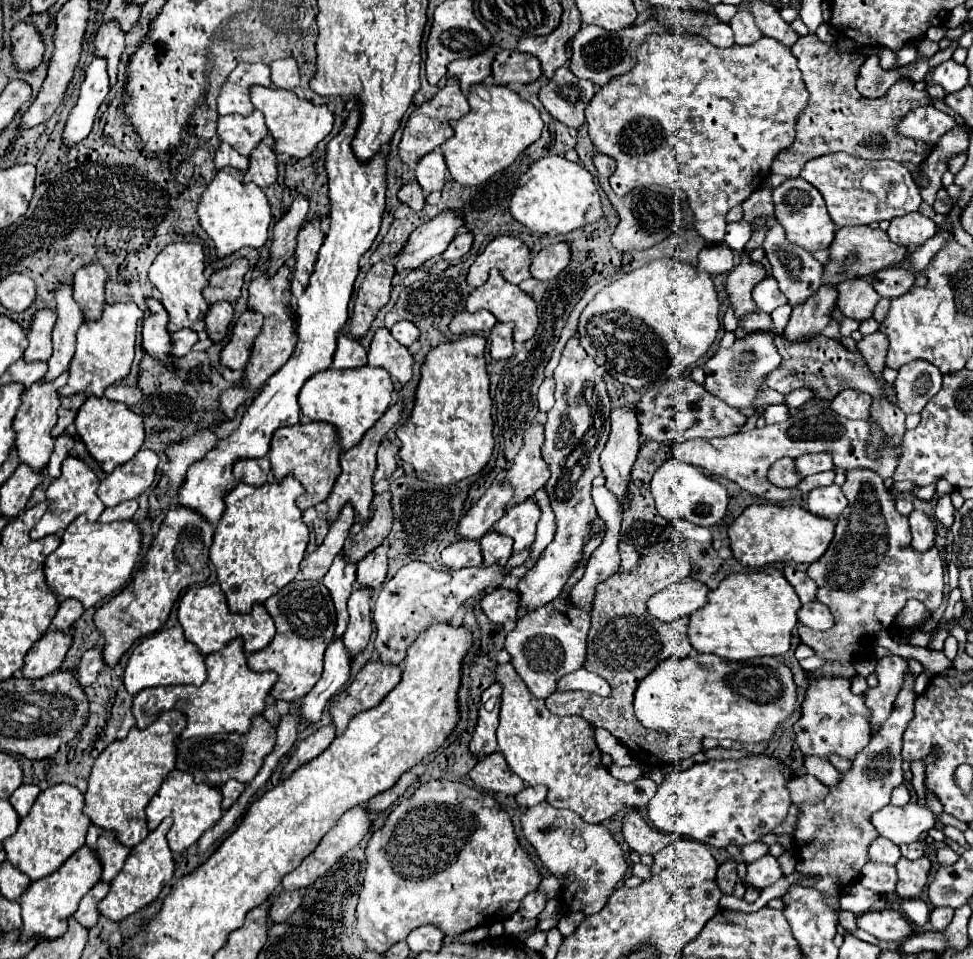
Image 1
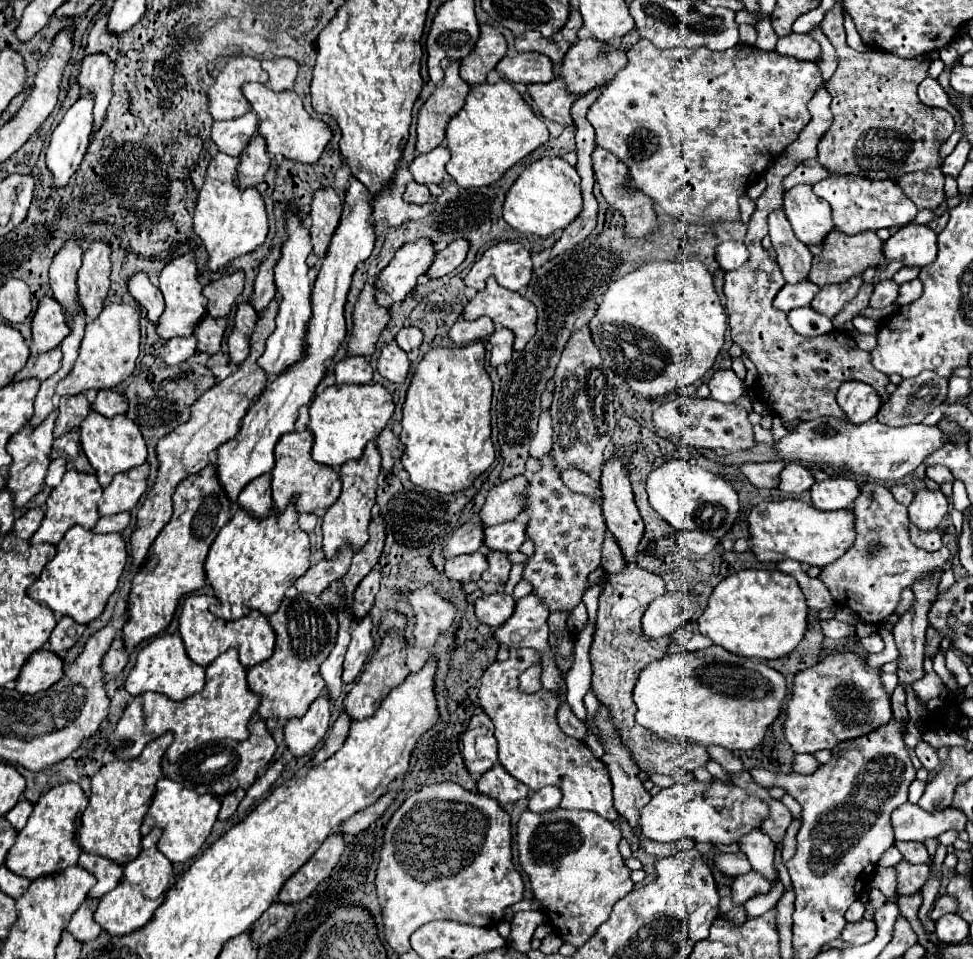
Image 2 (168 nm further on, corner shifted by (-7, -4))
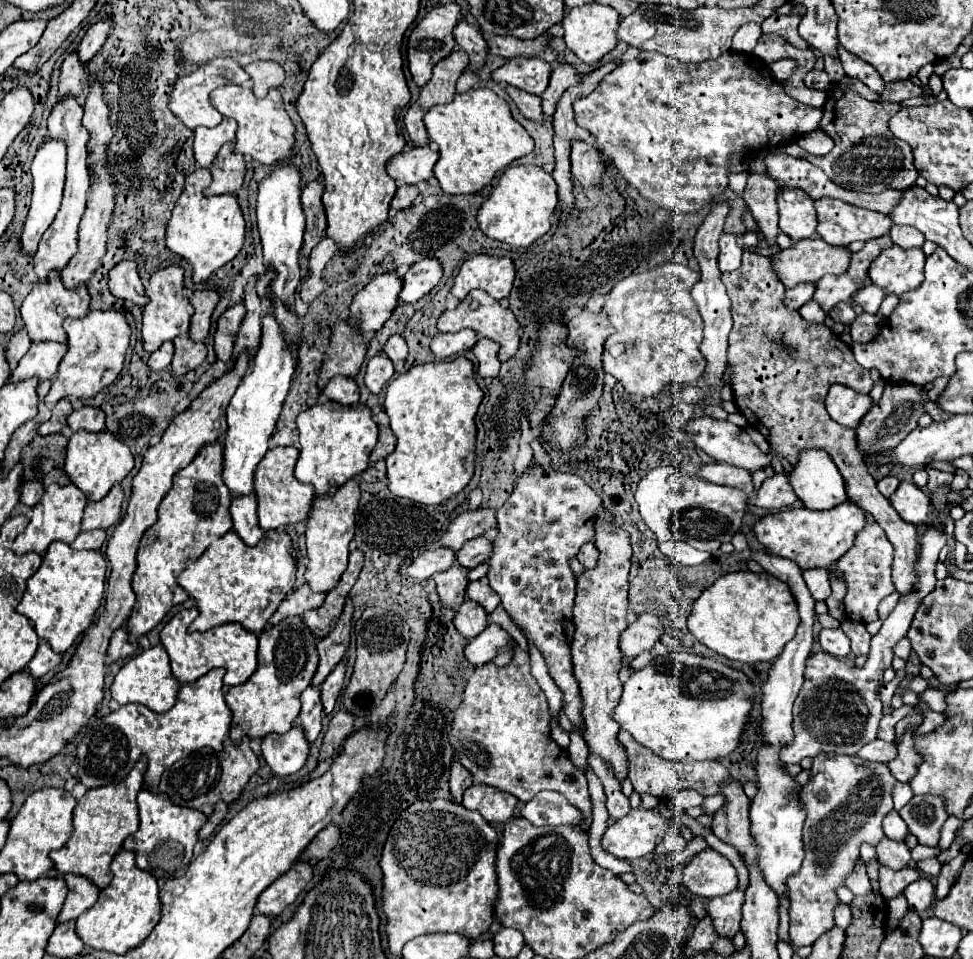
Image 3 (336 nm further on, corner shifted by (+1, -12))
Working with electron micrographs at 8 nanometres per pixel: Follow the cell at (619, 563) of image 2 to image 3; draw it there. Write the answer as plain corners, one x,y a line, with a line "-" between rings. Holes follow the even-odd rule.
584,543
576,555
576,559
586,567
586,569
592,569
596,565
596,559
598,559
598,551
594,547
594,543

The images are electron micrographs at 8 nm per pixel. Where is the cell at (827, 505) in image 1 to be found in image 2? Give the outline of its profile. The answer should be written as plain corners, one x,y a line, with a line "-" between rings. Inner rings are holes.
836,477
814,483
810,493
812,493
812,505
820,511
840,511
840,509
850,511
858,495
858,481

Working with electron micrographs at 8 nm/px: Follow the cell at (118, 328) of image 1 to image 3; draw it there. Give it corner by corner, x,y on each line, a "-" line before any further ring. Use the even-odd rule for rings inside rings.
90,311
82,319
66,319
64,329
68,335
68,351
60,361
58,373
52,379
52,387
46,395
46,403
54,405
62,397
88,399
104,387
112,385
122,371
124,355
130,345
130,325
120,311

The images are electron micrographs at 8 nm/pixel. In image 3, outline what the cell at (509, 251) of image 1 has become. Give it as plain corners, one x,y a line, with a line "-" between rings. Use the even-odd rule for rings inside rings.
476,255
462,263
450,293
464,299
472,289
482,289
496,301
502,301
510,295
514,273
514,263
508,257

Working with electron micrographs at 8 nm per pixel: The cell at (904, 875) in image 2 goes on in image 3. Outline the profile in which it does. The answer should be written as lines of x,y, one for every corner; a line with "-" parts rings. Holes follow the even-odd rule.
880,867
878,871
878,885
880,885
880,893
884,895
884,899
892,899
896,895
900,895
912,881
916,881
920,877
918,869
914,867
904,867
904,869
890,869
890,867

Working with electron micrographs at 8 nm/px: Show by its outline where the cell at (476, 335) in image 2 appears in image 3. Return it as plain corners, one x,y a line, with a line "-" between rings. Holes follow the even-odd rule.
468,329
458,331
458,333
438,333
432,339
430,349
438,359
450,359
450,357
456,357
456,355
472,349
476,341
478,341
478,335

